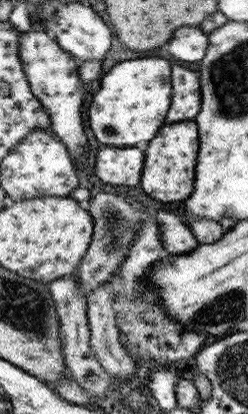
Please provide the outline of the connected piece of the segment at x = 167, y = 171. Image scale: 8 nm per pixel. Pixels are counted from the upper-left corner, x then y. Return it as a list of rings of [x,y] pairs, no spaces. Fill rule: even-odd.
[[[193,120],[161,128],[161,136],[157,136],[157,140],[153,140],[145,152],[149,152],[149,160],[145,160],[145,180],[141,180],[140,184],[143,190],[159,202],[187,200],[193,194],[196,182],[195,164],[200,152],[198,124]]]

